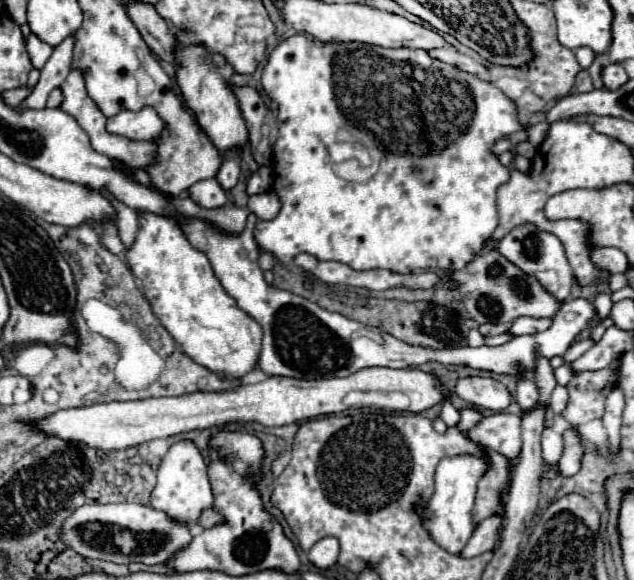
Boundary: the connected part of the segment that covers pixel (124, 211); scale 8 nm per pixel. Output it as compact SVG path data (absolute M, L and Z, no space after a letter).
M102 191L102 195L108 197L110 203L116 207L118 221L120 221L120 239L130 249L130 245L134 245L134 233L138 233L138 225L142 225L142 221L138 221L138 213L126 205L114 201L106 191Z

